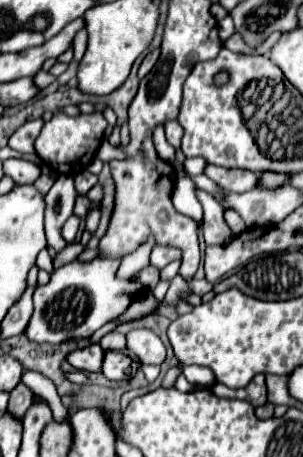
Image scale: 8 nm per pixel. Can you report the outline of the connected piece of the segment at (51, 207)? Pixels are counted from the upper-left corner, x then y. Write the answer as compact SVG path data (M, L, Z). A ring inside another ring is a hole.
M58 176L56 184L46 194L46 220L44 220L48 246L54 248L56 254L66 248L60 236L60 228L72 216L74 200L76 200L76 190L72 176Z

